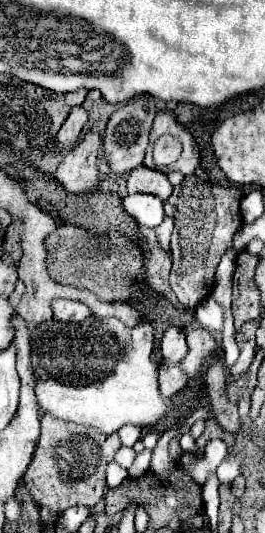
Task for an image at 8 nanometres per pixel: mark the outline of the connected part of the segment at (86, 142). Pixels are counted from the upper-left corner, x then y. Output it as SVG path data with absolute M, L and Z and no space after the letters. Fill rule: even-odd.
M88 131L84 139L60 161L56 169L58 181L70 193L88 193L98 185L98 153L102 137L96 131Z

